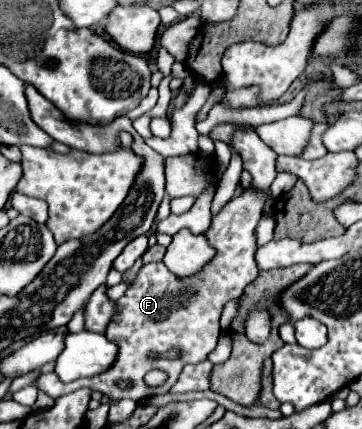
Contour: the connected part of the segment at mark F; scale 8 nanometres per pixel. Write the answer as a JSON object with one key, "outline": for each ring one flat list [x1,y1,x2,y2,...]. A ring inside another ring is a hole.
{"outline":[[238,126,230,140,232,148,240,152,244,160,244,170,252,174,252,188,244,190,240,196,234,196,214,218,210,228,206,230,206,240,216,248,216,256,200,270,196,276,176,276,172,274,164,262,152,262,144,264,136,276,136,280,128,286,126,294,118,300,120,314,114,318,114,322,108,326,108,340,112,340,116,346,120,346,120,352,116,356,116,364,94,378,80,378,70,384,64,384,58,380,54,372,40,376,38,388,46,392,52,398,64,396,78,388,92,388,100,390,104,396,112,400,142,400,156,394,166,394,170,386,178,380,180,368,186,364,198,364,206,360,208,352,214,350,218,336,220,336,220,316,226,306,226,302,236,300,242,296,244,288,258,276,258,264,256,264,256,226,264,214,264,206,270,196,270,184,276,178,276,152,268,148,254,128,250,126],[170,348,176,348,180,352,178,358,160,358,150,360,150,352,164,354],[150,370,164,370,168,374,168,380,162,386,148,386,144,382,144,376],[114,374,114,376,112,376],[124,374,124,376,118,376],[124,378,132,382,132,388,120,390,116,388,116,380]]}

